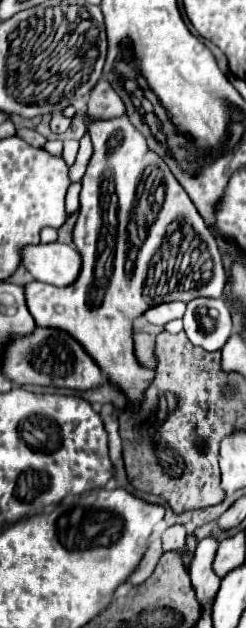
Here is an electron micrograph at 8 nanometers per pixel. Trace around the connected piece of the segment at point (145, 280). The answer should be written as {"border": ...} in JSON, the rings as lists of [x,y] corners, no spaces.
{"border":[[[128,117],[92,121],[88,123],[88,131],[94,153],[82,177],[80,213],[72,231],[72,243],[82,255],[82,271],[70,287],[54,287],[36,280],[26,283],[24,295],[28,311],[38,325],[68,331],[78,343],[82,343],[110,381],[124,389],[132,403],[138,403],[142,399],[142,391],[150,385],[154,371],[142,369],[134,357],[132,321],[158,303],[188,303],[196,297],[220,297],[226,283],[226,271],[216,237],[208,231],[202,215],[182,185],[174,179],[168,165],[146,147],[144,135],[128,121]]]}

